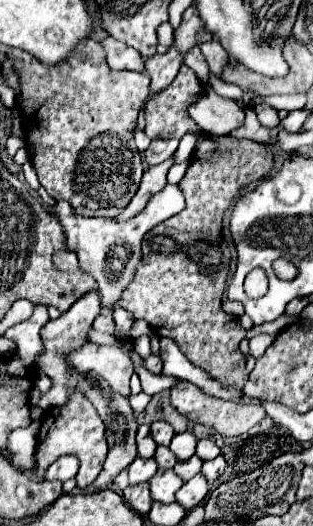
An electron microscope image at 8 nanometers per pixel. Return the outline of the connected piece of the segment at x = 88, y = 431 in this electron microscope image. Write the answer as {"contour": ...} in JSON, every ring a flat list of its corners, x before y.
{"contour":[[72,392,68,402,64,406,58,408,50,408,42,420,40,426,40,434,38,434,38,472,36,472,36,480,44,482,44,470,58,458,64,454,76,454,79,459,80,466,76,475,77,487,86,489,100,474,104,458,108,454,108,444,106,444,106,436,104,436,104,422,100,420,100,416,96,414,92,402,82,394,82,392]]}

